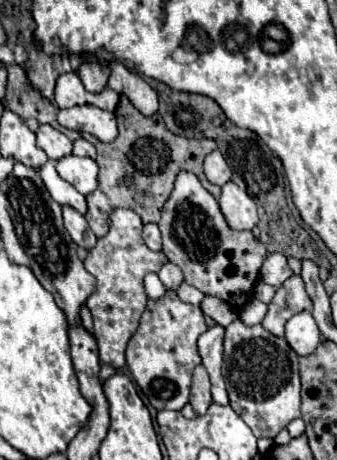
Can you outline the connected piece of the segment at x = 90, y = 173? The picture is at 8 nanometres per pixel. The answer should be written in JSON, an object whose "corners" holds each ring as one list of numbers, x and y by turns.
{"corners":[[63,156,57,164,57,172,61,178,65,178,69,184,73,184,81,194,89,194,97,188,97,162,91,158,79,158,79,156]]}

